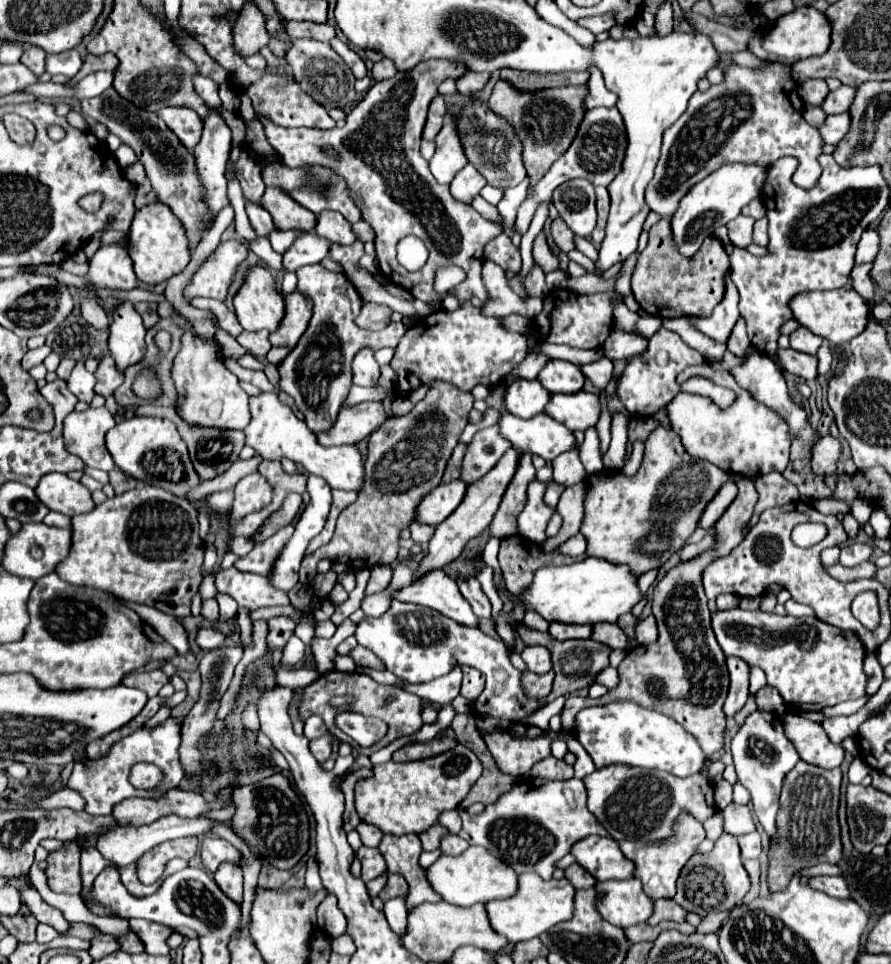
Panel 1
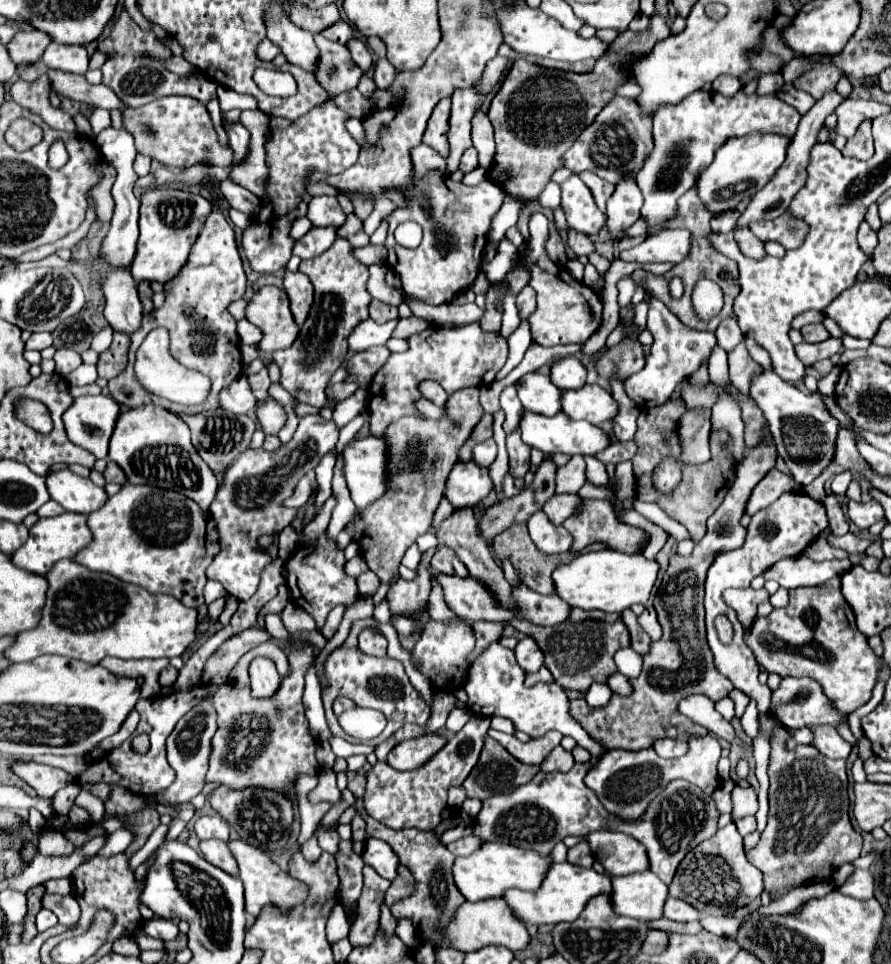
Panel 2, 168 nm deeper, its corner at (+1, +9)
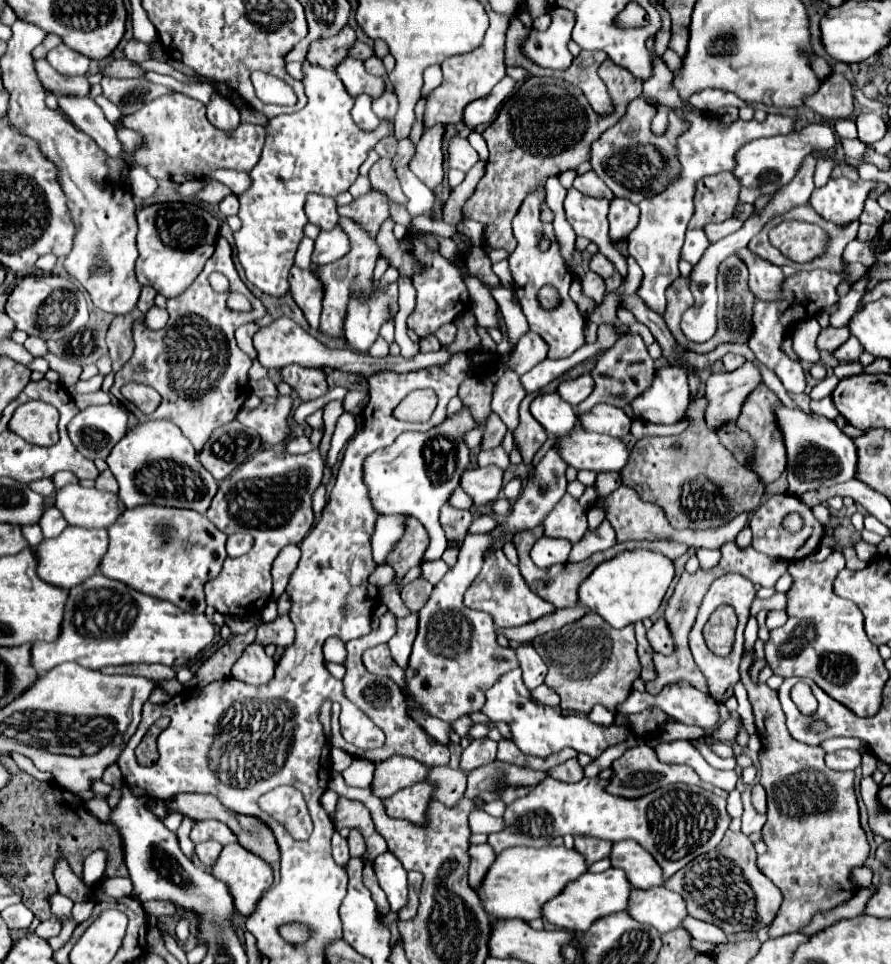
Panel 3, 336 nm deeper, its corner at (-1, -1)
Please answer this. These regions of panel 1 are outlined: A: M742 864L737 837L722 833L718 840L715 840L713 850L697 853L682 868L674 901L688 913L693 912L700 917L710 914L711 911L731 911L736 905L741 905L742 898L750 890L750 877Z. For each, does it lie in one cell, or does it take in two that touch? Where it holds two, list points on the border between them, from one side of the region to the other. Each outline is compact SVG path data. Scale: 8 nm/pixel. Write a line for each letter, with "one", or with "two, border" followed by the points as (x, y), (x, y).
A: one

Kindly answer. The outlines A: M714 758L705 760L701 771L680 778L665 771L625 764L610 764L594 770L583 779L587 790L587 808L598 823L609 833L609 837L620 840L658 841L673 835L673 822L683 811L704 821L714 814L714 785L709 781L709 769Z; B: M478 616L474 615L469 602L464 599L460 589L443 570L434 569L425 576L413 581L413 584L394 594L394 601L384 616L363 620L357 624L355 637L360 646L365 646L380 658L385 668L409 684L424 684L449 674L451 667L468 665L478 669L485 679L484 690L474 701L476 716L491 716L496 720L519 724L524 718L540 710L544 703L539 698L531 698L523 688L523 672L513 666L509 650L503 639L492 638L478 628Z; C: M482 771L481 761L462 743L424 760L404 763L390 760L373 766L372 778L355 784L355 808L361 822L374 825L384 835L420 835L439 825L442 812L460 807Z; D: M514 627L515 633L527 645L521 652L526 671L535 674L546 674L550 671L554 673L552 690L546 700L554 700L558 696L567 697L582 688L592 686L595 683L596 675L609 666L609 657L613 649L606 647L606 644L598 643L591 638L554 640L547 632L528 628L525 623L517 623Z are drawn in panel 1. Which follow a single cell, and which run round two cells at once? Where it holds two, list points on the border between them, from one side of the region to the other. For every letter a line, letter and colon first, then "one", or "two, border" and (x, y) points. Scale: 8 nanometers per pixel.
A: one
B: two, border (394, 599), (425, 605), (458, 623), (476, 627)
C: one
D: two, border (527, 645), (538, 644), (545, 647), (549, 651), (552, 670)

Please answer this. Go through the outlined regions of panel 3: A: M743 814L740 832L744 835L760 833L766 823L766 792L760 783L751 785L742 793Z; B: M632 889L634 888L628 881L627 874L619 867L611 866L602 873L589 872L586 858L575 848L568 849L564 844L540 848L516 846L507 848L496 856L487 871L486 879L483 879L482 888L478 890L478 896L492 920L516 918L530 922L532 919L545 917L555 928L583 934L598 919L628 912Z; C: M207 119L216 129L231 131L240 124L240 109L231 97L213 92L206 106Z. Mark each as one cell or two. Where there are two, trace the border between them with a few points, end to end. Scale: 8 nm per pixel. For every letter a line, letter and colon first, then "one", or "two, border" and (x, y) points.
A: two, border (750, 787), (751, 804), (758, 812), (765, 814)
B: two, border (588, 872), (585, 872), (553, 896), (542, 907), (542, 916)
C: one

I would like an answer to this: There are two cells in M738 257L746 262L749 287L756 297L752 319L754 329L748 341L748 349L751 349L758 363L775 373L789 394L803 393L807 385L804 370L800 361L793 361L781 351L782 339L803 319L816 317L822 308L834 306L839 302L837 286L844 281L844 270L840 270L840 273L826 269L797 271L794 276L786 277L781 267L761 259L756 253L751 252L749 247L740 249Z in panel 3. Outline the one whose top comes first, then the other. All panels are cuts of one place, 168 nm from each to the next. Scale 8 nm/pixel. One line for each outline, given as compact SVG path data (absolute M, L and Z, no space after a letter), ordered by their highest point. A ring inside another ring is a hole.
M749 247L738 251L738 257L746 262L749 271L749 287L756 298L763 302L777 302L781 298L786 276L781 267L761 259Z
M826 269L813 271L797 271L792 277L786 277L782 286L781 298L777 302L763 302L756 298L753 310L753 334L748 341L748 349L764 368L771 369L779 378L789 394L803 393L806 388L806 377L800 361L793 361L781 351L782 339L793 331L794 326L808 319L818 316L818 312L827 306L834 306L839 302L838 285L844 281L844 270L833 273Z

